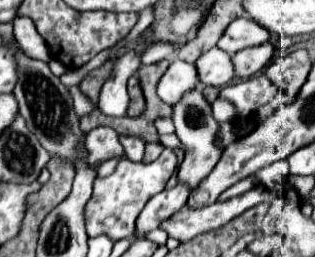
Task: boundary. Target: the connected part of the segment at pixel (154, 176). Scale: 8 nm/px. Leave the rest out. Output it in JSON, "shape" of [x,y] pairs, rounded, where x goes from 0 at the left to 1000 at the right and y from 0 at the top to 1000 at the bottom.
{"shape":[[[378,634],[371,665],[346,689],[302,696],[295,767],[270,798],[270,883],[289,922],[340,914],[359,938],[416,930],[429,907],[429,852],[460,790],[524,735],[549,665],[416,665],[416,634]]]}

